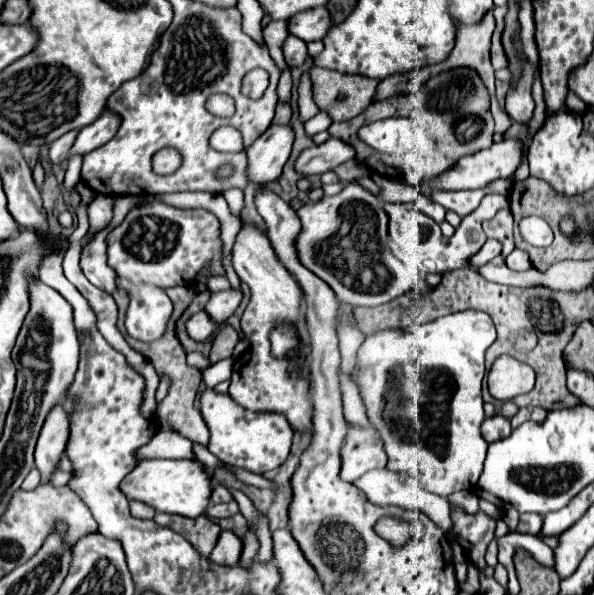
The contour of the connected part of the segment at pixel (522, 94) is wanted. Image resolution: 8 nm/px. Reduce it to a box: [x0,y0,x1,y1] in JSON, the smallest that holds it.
[505,64,535,123]

